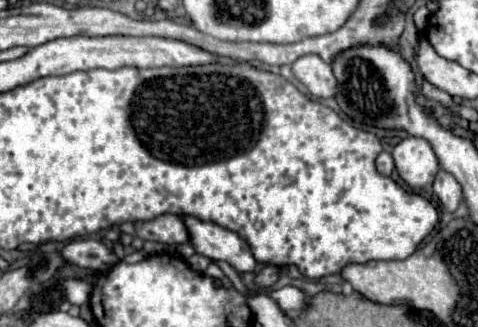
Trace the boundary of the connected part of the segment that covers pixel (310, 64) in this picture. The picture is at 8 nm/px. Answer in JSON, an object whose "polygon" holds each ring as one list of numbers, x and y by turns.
{"polygon":[[300,56,292,64,292,72,314,98,330,98,336,94,336,78,332,74,332,68,320,56]]}

